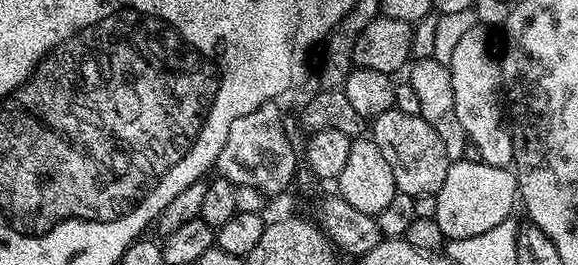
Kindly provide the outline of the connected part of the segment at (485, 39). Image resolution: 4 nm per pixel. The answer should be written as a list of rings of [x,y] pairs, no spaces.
[[[477,25],[467,31],[452,55],[450,76],[454,94],[454,112],[464,129],[472,151],[483,164],[495,169],[507,168],[514,158],[514,138],[508,119],[502,116],[502,68],[497,54],[490,47],[490,37]]]

